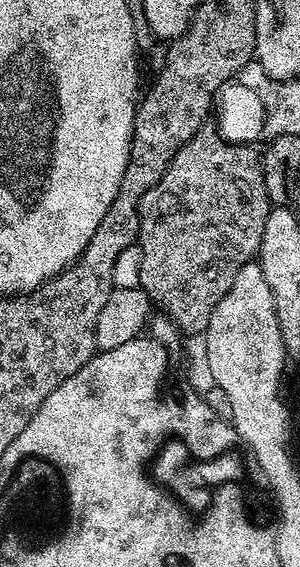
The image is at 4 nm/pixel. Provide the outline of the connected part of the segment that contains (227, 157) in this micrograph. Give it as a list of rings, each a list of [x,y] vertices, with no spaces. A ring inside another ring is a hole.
[[[202,127],[178,154],[174,154],[174,162],[170,162],[159,182],[142,194],[138,241],[142,248],[140,287],[151,303],[157,309],[160,307],[184,334],[207,330],[214,306],[222,302],[238,270],[257,259],[270,205],[260,165],[262,156],[254,149],[252,144],[231,144],[215,127]]]

